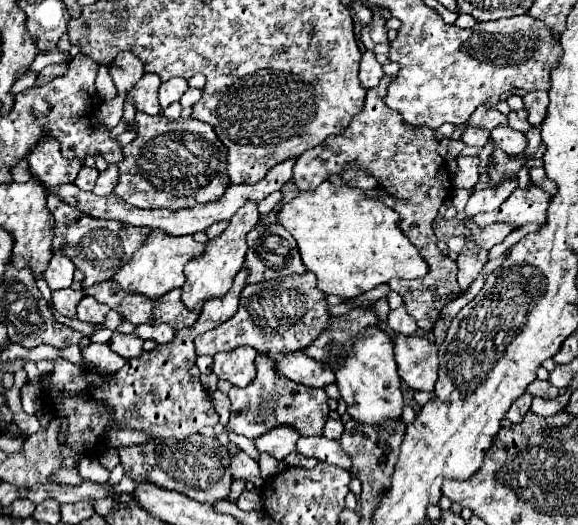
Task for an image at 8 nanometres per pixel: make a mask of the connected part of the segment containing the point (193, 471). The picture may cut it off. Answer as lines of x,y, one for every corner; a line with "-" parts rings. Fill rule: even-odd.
193,434
183,442
177,444
167,444
165,440
153,438
147,444
139,446
121,446
119,448
119,458
125,468
125,474
129,478
149,478
151,482
169,488
169,490
179,490
199,502
217,502
229,496
231,492
231,460
229,452
215,436
207,438
201,434

